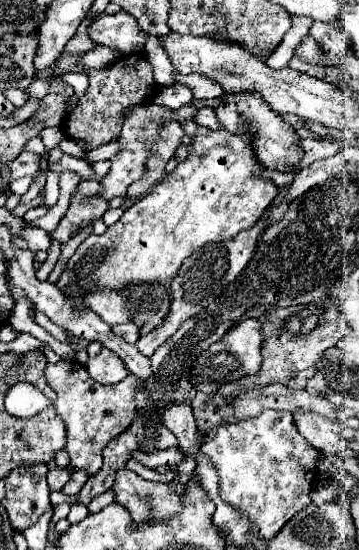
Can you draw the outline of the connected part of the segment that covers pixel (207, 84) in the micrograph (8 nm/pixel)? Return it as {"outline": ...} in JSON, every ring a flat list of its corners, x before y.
{"outline":[[181,73,175,75,177,83,187,85,195,99,213,99,213,97,221,97,225,91,221,89,221,85,217,85,213,79,209,77,201,77,201,75,189,75,189,77,181,77]]}

